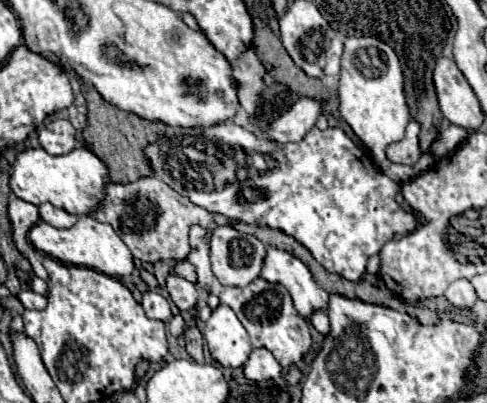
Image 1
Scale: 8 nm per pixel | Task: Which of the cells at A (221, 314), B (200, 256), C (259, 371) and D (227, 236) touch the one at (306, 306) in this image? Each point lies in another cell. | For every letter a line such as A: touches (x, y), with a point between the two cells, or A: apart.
A: apart
B: touches (288, 292)
C: apart
D: touches (263, 260)

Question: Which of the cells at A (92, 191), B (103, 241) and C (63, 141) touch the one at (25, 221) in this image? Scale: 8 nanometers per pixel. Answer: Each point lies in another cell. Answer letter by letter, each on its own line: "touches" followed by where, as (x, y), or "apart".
A: touches (24, 199)
B: touches (30, 241)
C: apart

